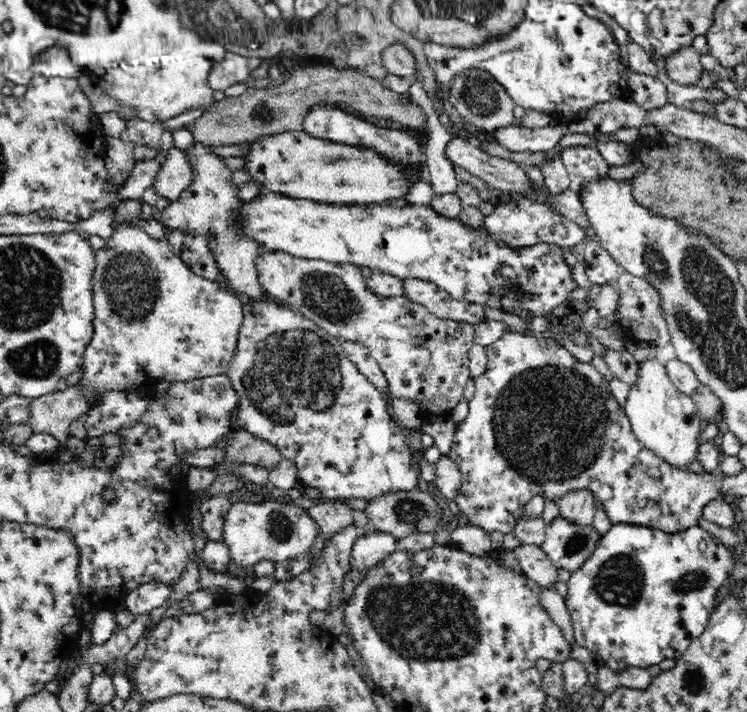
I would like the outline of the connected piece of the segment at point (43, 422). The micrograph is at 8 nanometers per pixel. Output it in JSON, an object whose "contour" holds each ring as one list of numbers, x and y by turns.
{"contour":[[70,387,67,390,55,391,45,396,40,396,36,399,30,399,26,402,26,411,28,413,27,425,29,425,34,433,47,433,59,439,60,444,63,444,69,438,70,424,74,420,81,419,85,416,91,407,88,407,88,402,94,403,98,397,94,399,84,400,76,387]]}

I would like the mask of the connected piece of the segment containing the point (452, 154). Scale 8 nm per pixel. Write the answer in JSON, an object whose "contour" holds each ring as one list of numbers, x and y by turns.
{"contour":[[462,137,448,138,444,142,444,155,452,166,462,166,494,188,520,192,526,182,526,170,520,165,489,156]]}

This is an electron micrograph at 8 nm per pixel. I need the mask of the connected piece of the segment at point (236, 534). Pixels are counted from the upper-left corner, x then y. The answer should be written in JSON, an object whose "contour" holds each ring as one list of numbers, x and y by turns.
{"contour":[[277,502,231,504,222,516,222,541,228,547,231,558,244,566,253,566,260,560,280,562,286,558,304,555,320,531,304,513,305,503,283,505]]}

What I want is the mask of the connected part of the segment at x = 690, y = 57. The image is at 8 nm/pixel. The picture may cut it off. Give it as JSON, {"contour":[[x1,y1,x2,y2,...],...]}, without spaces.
{"contour":[[690,45,683,48,670,59,665,60,667,75,678,84,701,87,702,73,705,71,701,63,701,54]]}

